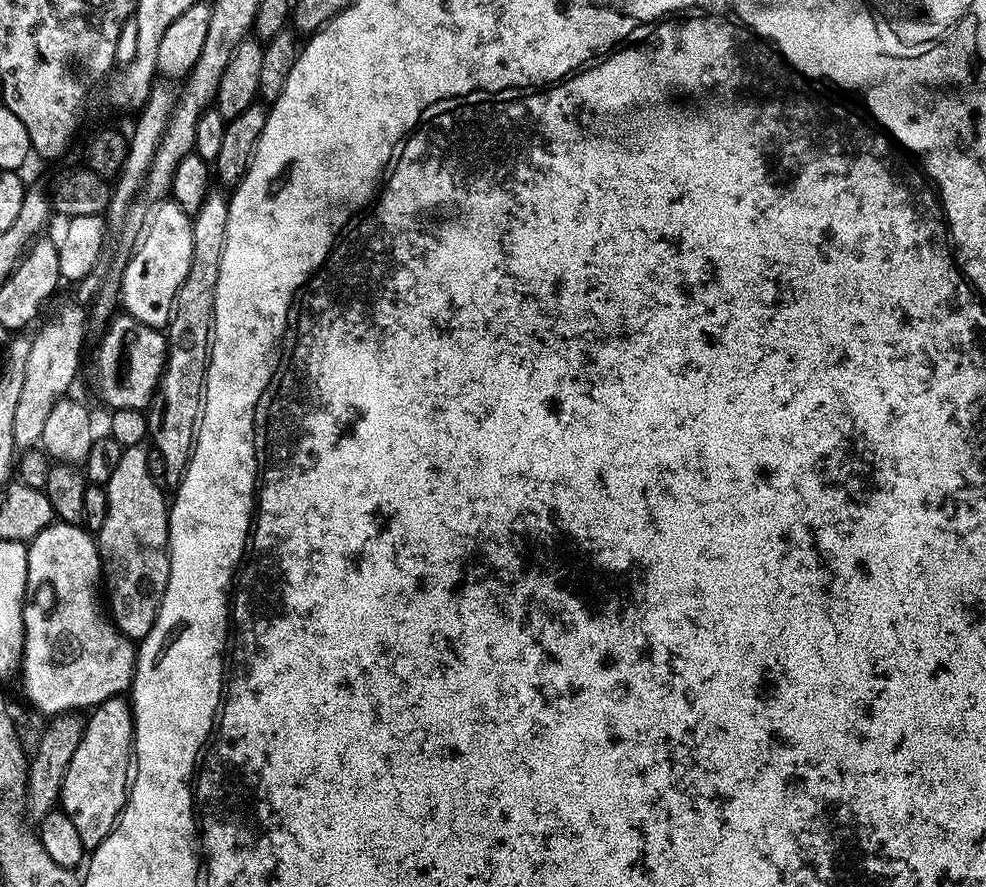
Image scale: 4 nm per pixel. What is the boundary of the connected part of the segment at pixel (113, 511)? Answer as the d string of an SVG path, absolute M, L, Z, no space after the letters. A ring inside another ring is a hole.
M144 446L124 449L110 482L103 485L108 502L106 522L102 522L94 536L100 551L102 592L106 597L107 615L117 630L133 642L144 640L146 634L150 634L170 578L170 500L167 495L164 497L165 489L161 481L150 474L147 452L148 448Z

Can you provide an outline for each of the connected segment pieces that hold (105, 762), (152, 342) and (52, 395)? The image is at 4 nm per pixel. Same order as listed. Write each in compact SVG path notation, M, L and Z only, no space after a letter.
M114 695L87 713L84 722L82 742L78 742L78 750L74 750L74 758L70 758L70 766L66 770L66 778L60 787L59 807L74 822L78 830L78 838L82 838L85 849L97 848L112 833L128 800L130 787L130 765L134 760L134 721L132 710L127 699Z
M127 314L113 315L101 332L104 333L96 348L96 384L100 387L101 398L112 410L145 411L164 372L167 335L161 329L146 326Z
M64 304L31 337L30 358L26 358L26 378L22 378L22 394L14 409L14 442L17 449L28 450L39 445L42 426L56 399L76 380L80 372L80 355L84 352L84 327L89 327L90 316L85 305Z

